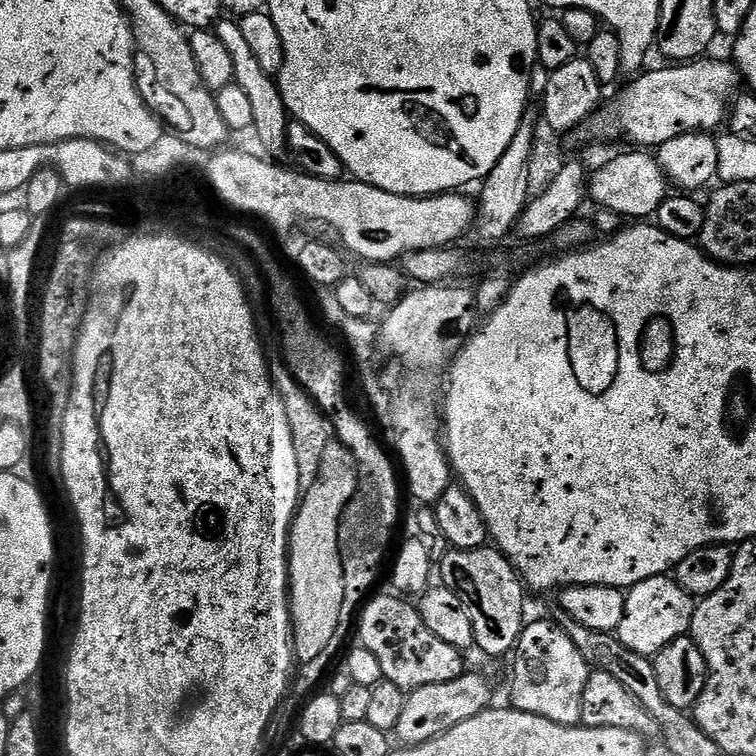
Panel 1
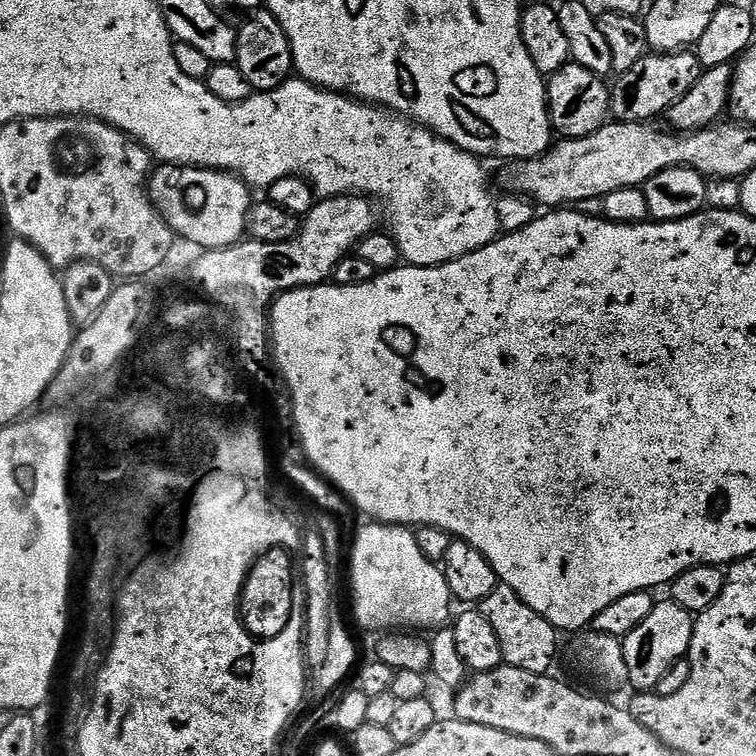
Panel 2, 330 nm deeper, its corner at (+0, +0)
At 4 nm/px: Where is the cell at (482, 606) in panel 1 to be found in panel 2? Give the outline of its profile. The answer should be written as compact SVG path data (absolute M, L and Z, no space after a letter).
M497 583L496 589L478 605L478 611L490 622L502 642L504 664L518 670L530 670L530 674L548 674L556 660L556 636L558 630L542 614L538 614L515 592L509 584Z

